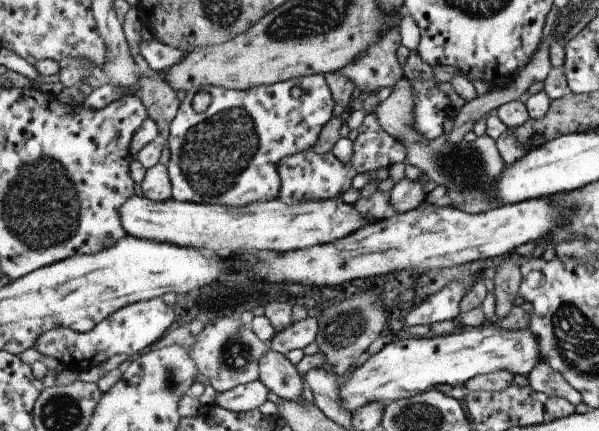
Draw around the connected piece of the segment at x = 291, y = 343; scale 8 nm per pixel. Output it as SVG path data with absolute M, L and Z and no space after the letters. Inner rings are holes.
M308 317L299 322L293 322L289 327L282 329L275 334L271 341L271 349L287 355L293 349L305 349L316 341L320 330L317 317Z

